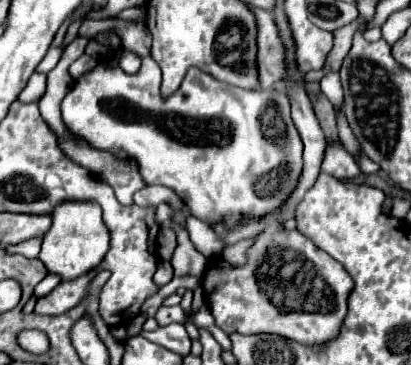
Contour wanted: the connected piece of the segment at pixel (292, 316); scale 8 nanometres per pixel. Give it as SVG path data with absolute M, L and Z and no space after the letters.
M282 206L258 218L258 222L266 224L266 228L254 236L252 246L246 252L246 264L234 266L226 262L222 256L210 258L208 274L204 276L202 288L206 292L206 304L210 306L210 314L218 322L218 326L226 334L276 334L288 340L296 340L300 344L324 344L334 340L340 334L340 326L348 312L348 296L354 290L354 282L350 274L344 270L340 262L320 250L310 238L302 236L296 228L286 230L278 222L282 214Z

